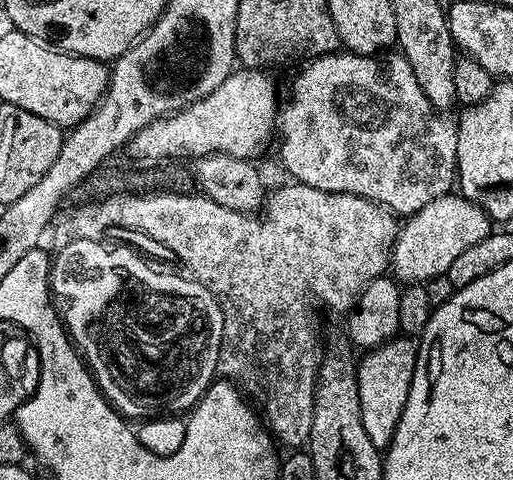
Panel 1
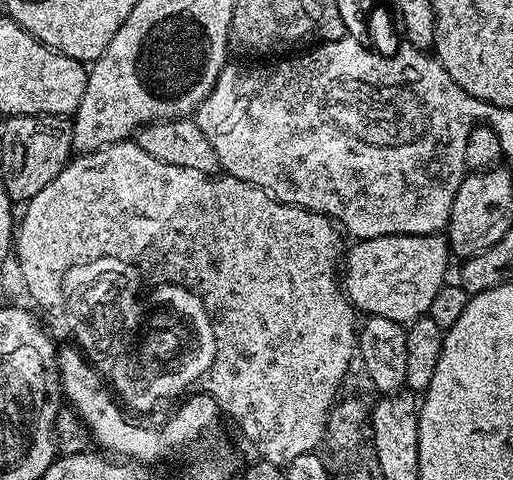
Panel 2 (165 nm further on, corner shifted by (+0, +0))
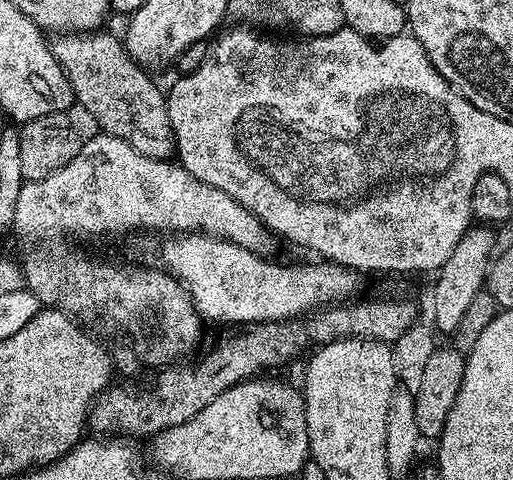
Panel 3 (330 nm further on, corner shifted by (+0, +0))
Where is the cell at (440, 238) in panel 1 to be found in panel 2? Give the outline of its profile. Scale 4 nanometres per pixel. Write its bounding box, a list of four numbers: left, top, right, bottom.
[342,234,450,326]

